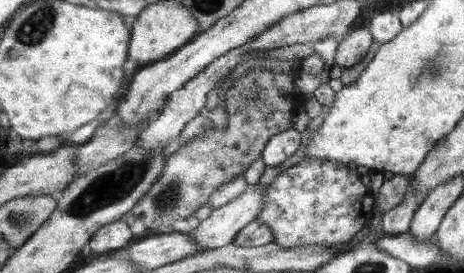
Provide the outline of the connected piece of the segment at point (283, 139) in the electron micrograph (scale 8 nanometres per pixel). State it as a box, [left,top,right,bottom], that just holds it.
[261,126,301,167]

